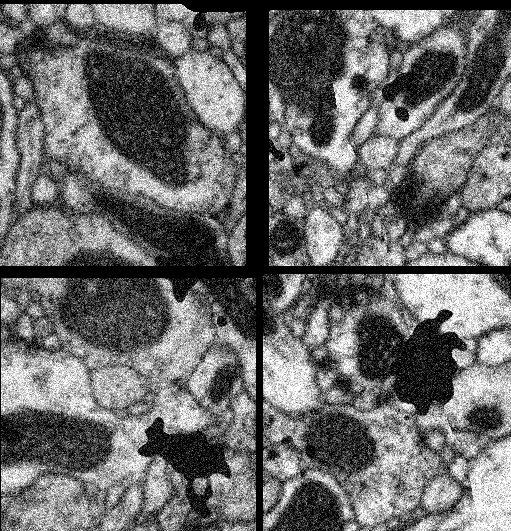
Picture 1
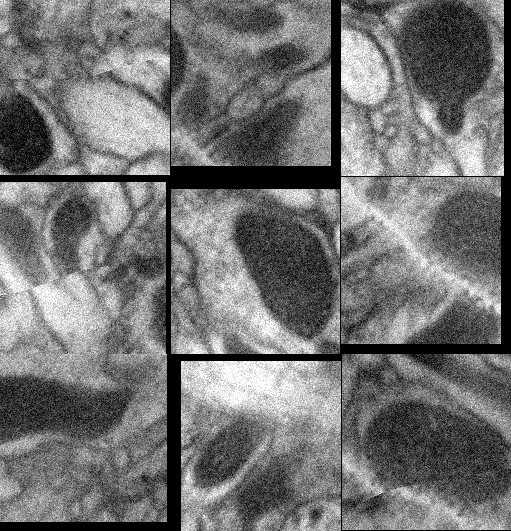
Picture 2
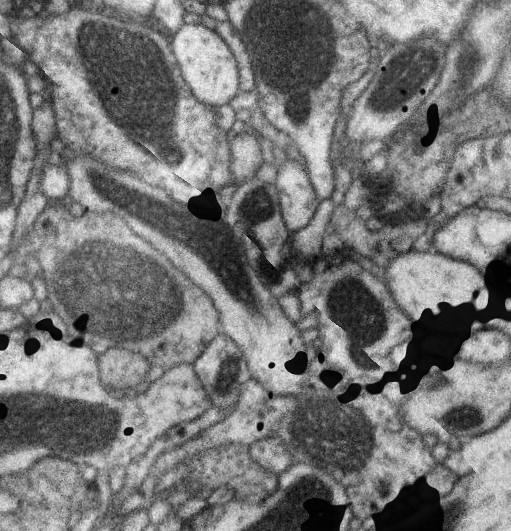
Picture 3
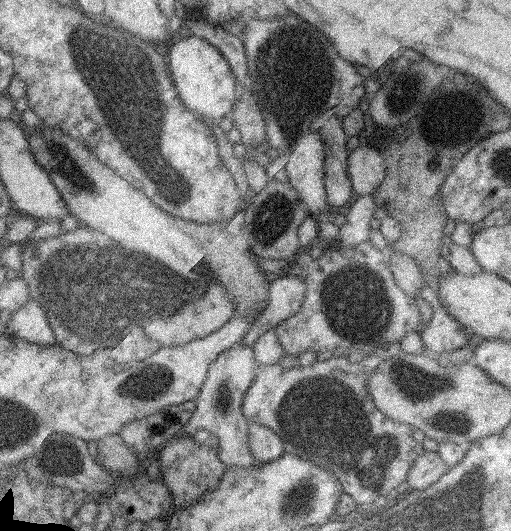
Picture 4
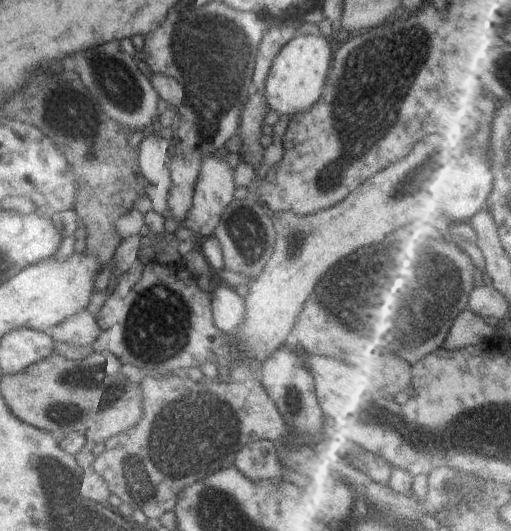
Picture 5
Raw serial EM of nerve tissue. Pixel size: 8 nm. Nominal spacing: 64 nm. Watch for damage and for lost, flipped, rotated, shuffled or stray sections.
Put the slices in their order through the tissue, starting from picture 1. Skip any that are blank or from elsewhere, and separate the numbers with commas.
1, 3, 2, 5, 4

